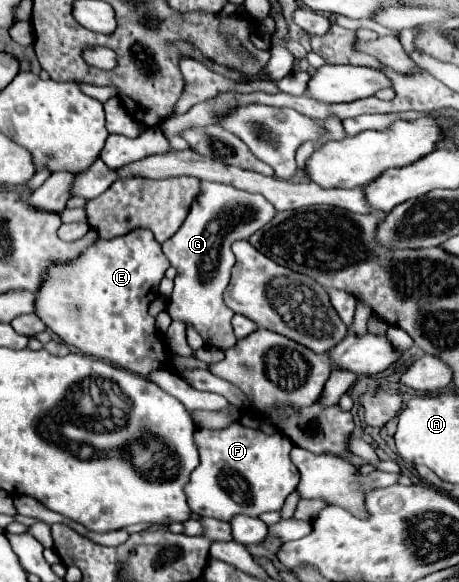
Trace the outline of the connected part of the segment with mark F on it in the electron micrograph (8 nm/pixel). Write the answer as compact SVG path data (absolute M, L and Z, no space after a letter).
M232 424L224 430L196 430L200 464L186 484L188 504L202 518L230 520L236 514L260 516L262 512L280 510L284 500L300 482L298 468L290 460L292 442L284 434L266 436L260 430Z

